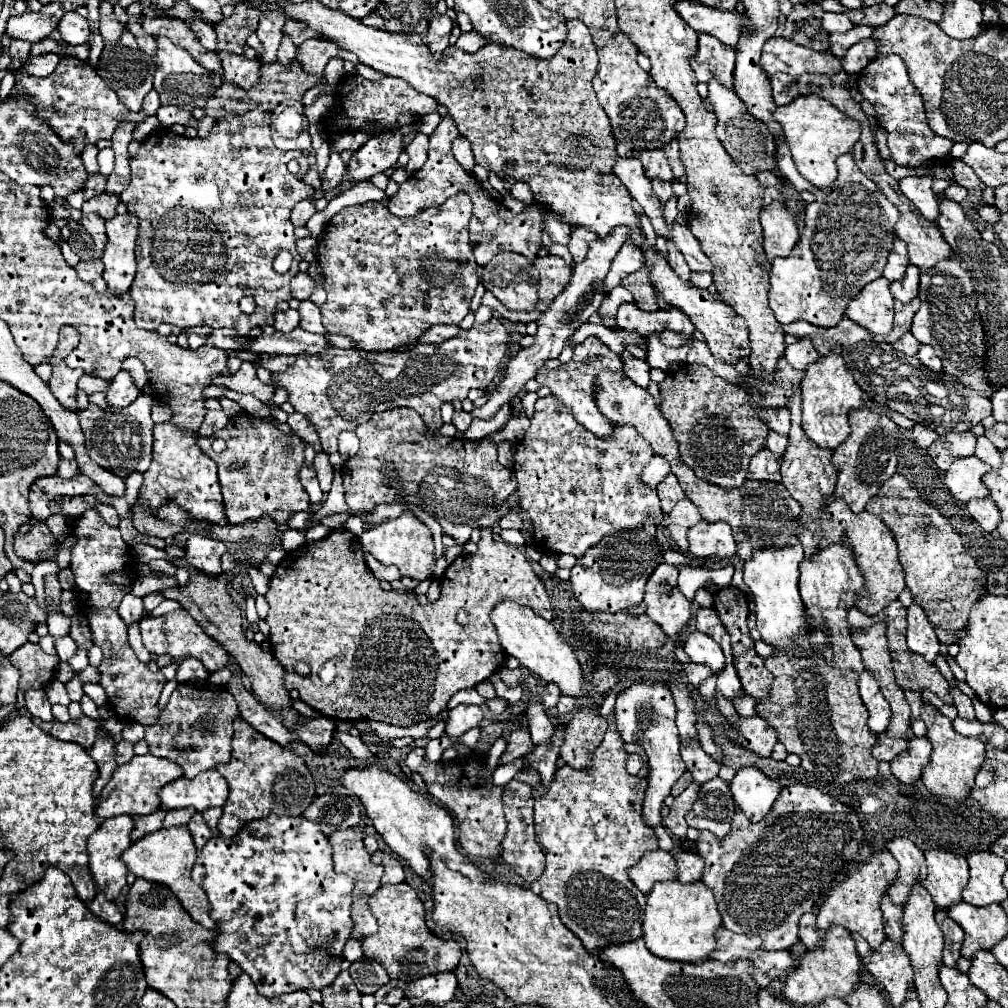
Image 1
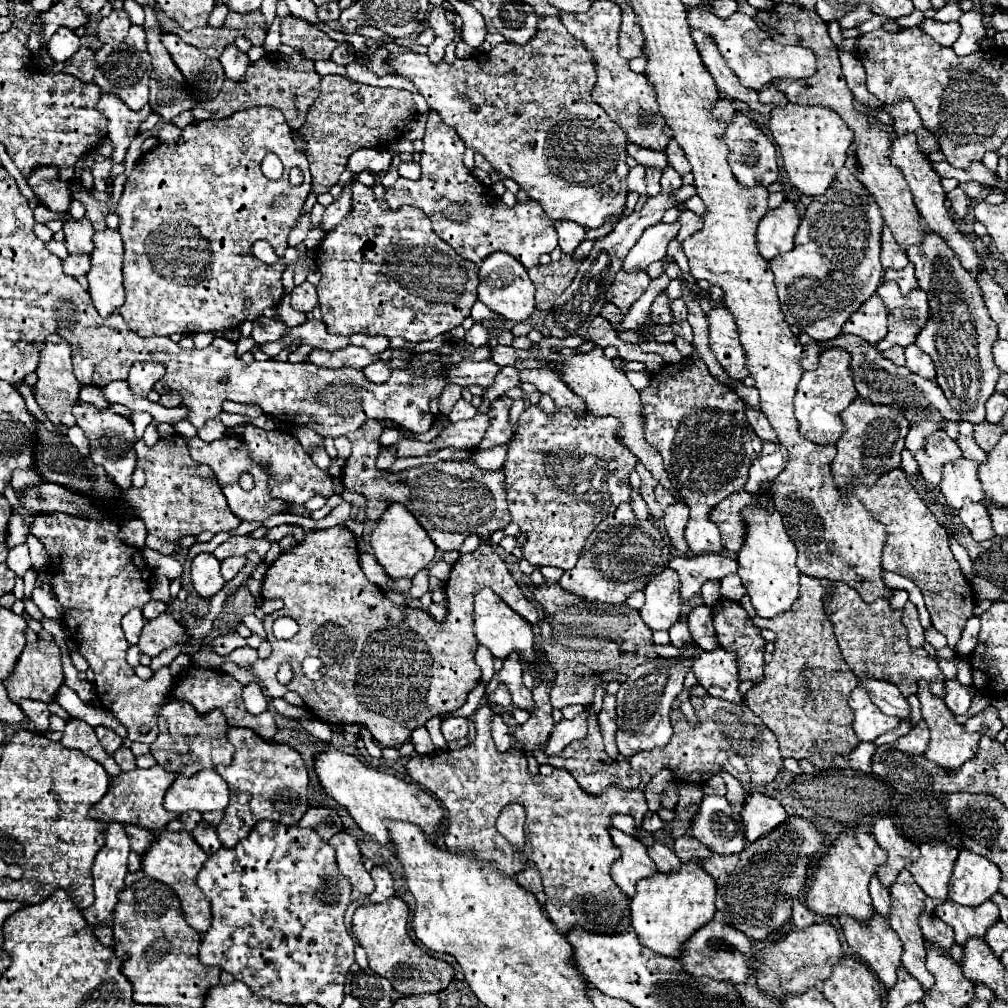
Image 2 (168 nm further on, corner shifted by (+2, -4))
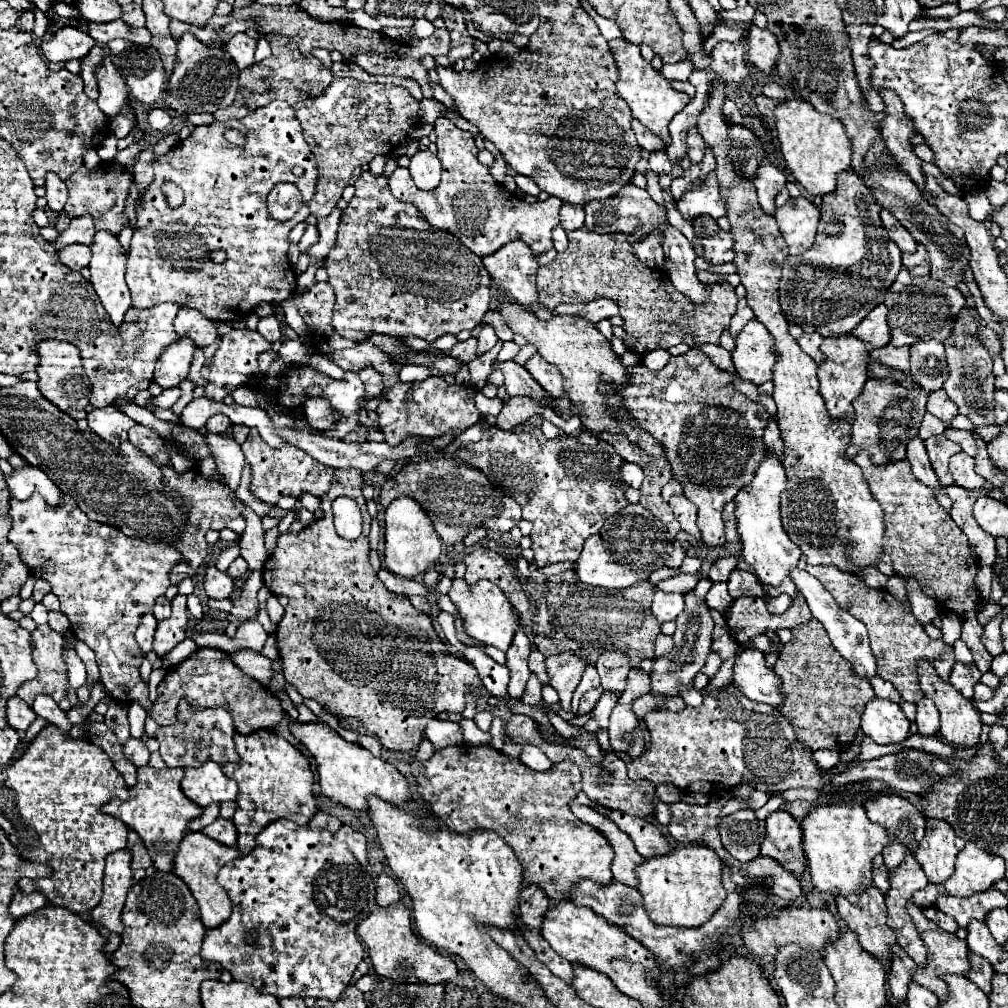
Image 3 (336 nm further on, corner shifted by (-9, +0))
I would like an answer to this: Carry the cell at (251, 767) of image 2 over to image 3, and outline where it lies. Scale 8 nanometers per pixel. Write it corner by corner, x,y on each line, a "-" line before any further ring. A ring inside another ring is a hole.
260,730
248,736
236,732
234,744
240,762
236,766
224,764
222,770
224,774
228,774
228,778
238,782
238,798
236,798
238,808
232,818
238,828
236,846
240,854
250,854
252,848
256,846
258,832
270,822
286,818
300,826
306,826
312,820
312,816
316,814
316,802
312,796
314,774
310,770
308,758
300,750
296,750
290,742
286,742
284,738
280,738
270,730

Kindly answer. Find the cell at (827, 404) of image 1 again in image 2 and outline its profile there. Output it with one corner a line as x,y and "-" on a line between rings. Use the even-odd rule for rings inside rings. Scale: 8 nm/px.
843,348
823,350
819,356
819,368
805,372
797,394
795,394
795,418
799,422
799,432
815,444
837,444
843,436
841,412
857,398
853,378
849,376
851,356

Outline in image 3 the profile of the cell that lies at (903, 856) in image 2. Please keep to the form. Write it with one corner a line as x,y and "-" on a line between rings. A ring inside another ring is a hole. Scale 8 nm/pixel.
878,794
878,796
870,796
866,802
864,802
864,808
866,808
866,814
872,822
876,824
882,824
888,832
888,844
886,848
882,850
882,856
884,856
884,864
888,870
894,870
900,860
906,856
906,854
912,854
916,848
918,848
918,842
922,840
924,836
924,828
926,828
926,818
908,802
904,800
902,796
898,794

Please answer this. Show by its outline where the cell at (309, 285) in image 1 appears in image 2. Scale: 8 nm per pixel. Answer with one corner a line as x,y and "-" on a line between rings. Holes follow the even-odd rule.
303,282
291,292
291,306
299,312
311,312
317,306
317,290
313,284

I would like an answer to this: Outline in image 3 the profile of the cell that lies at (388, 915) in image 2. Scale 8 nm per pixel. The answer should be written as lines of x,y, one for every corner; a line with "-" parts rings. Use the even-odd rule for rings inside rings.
402,902
390,904
388,908
376,908
374,912
370,912
370,916
358,924
356,934
366,944
372,970
378,976
392,978
396,982
440,984
454,980
454,976
458,974
458,968
452,958
442,956
430,944
420,942
420,938
412,930
410,912

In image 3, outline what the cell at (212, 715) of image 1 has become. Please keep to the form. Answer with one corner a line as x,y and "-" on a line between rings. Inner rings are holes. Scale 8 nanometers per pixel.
180,704
176,724
172,726
160,726
156,730
156,740
160,742
160,756
166,762
168,768
186,768
186,766
200,766
208,760
226,764
226,762
238,762
240,756
234,748
234,728
232,728
232,716
224,708
206,708
200,712
192,712
188,704

